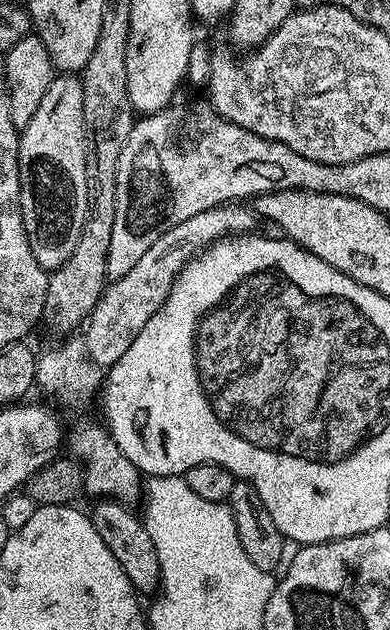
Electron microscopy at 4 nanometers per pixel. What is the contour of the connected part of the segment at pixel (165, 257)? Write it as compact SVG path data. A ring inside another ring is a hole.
M224 205L205 209L205 213L197 213L197 217L189 217L189 221L181 221L181 225L173 225L169 233L165 233L125 273L125 277L108 282L103 289L103 295L97 301L90 315L85 320L85 338L87 351L91 360L100 369L112 367L133 345L137 333L145 329L145 321L163 307L163 302L169 297L171 286L181 273L181 269L197 252L215 243L218 239L226 239L229 235L242 235L256 230L256 216L247 205Z

